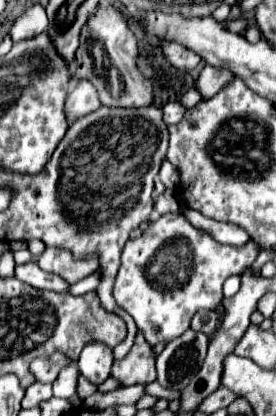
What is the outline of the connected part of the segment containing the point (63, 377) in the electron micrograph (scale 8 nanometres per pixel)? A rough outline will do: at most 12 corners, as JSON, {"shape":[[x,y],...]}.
{"shape":[[64,366],[54,380],[54,396],[72,398],[78,368]]}

